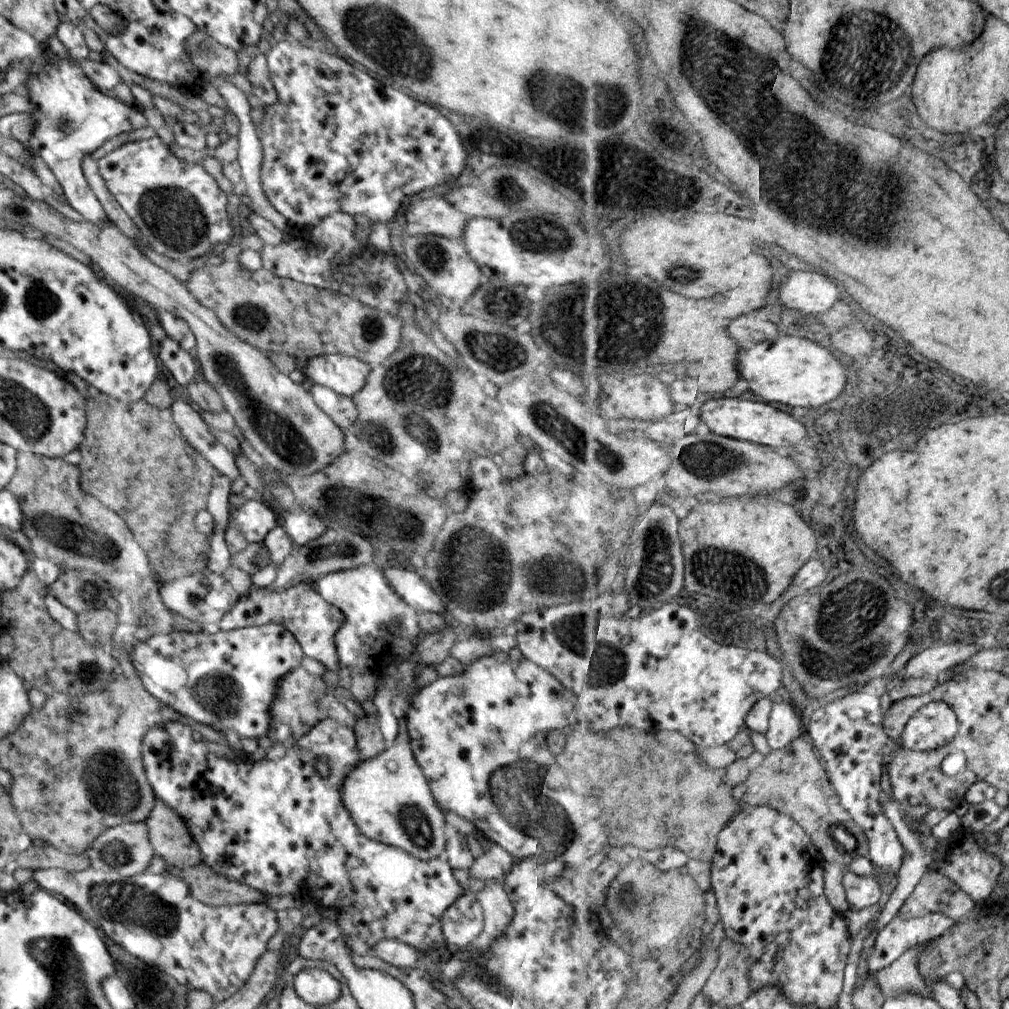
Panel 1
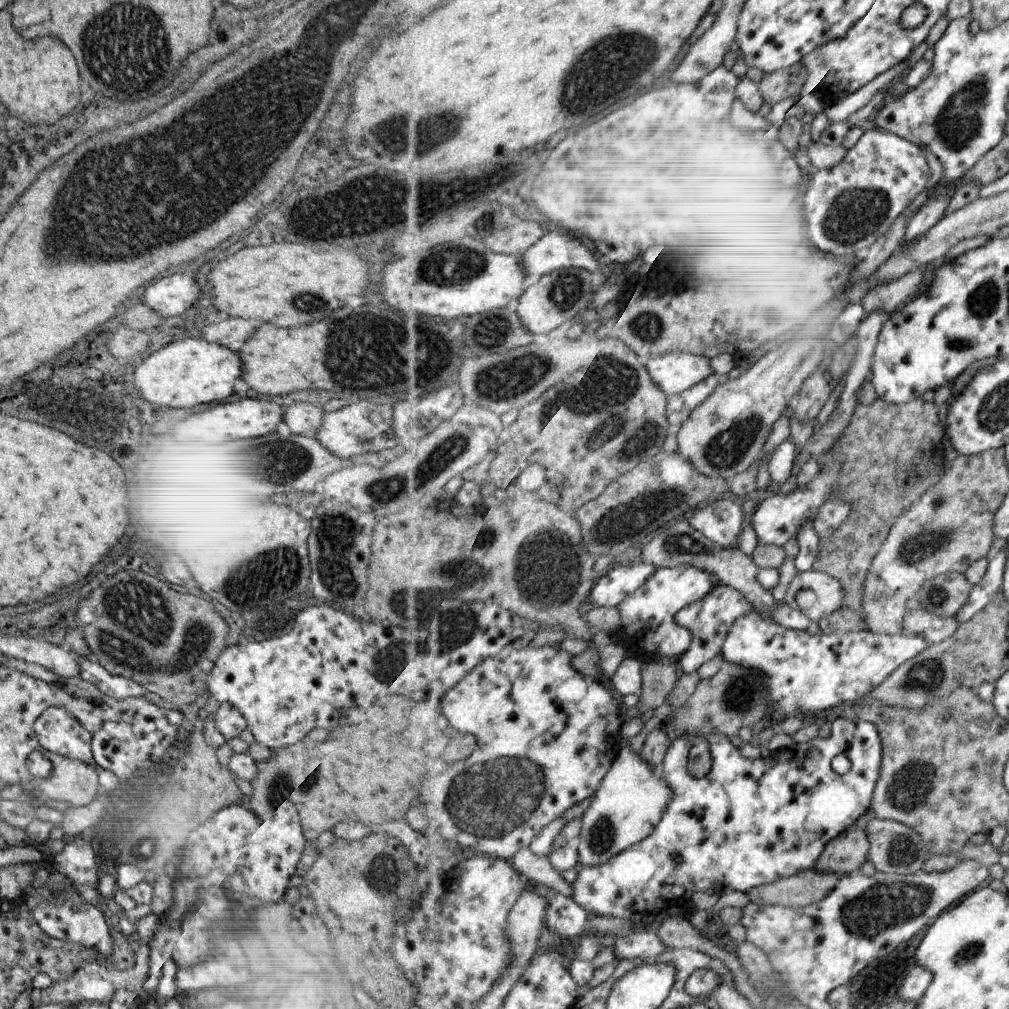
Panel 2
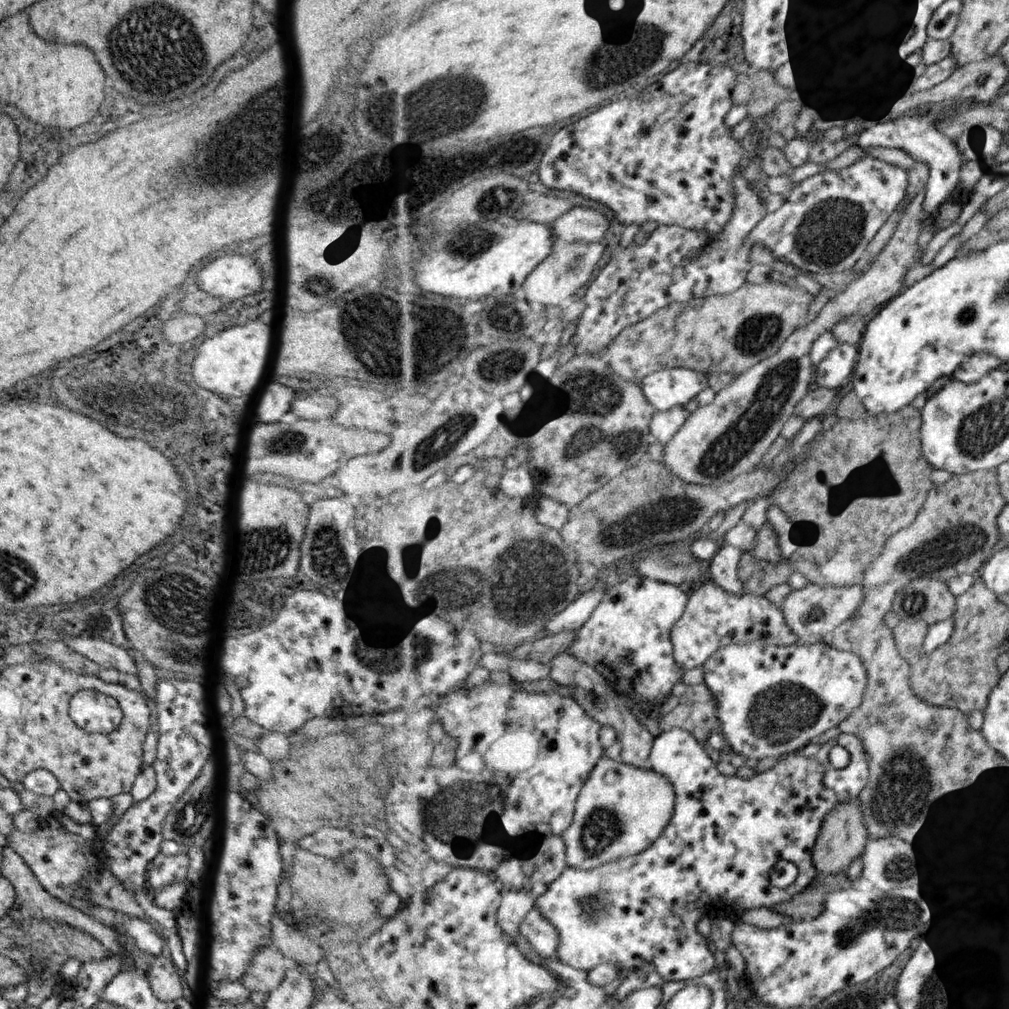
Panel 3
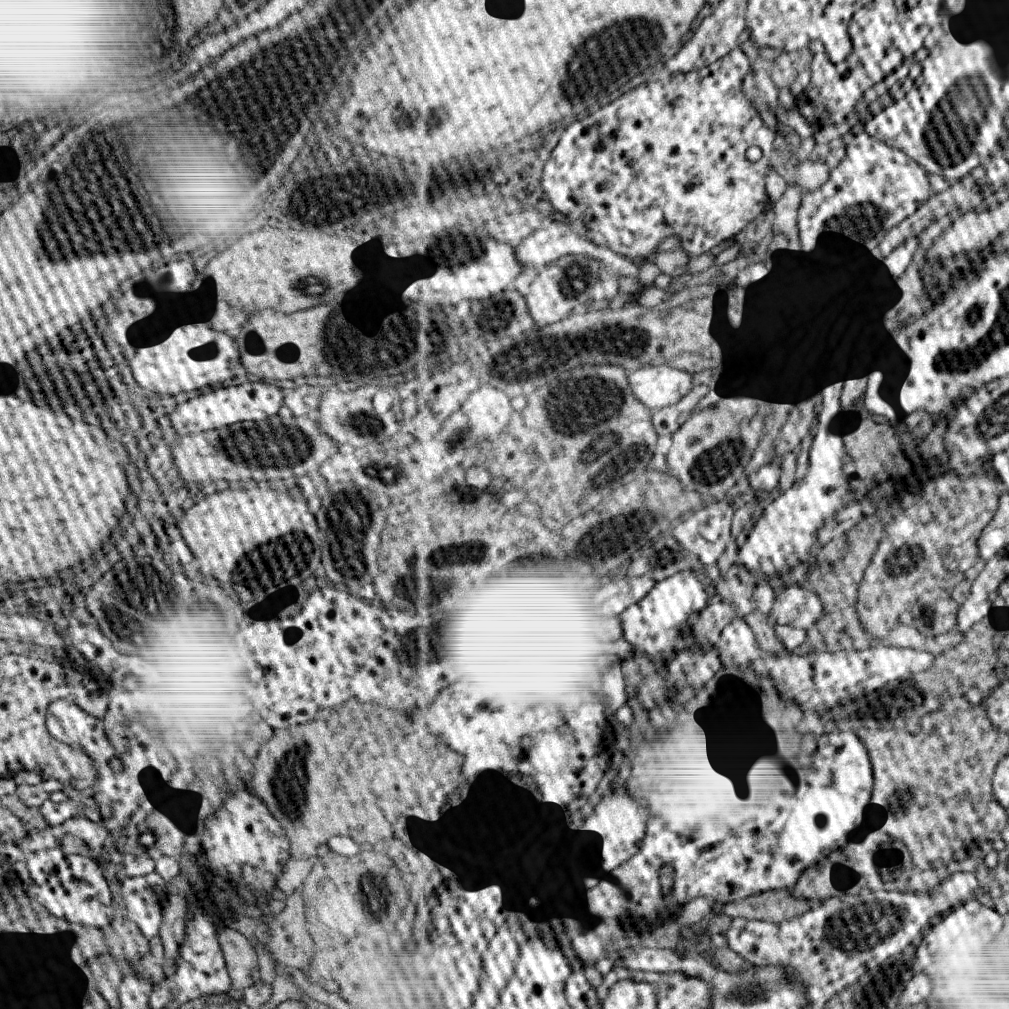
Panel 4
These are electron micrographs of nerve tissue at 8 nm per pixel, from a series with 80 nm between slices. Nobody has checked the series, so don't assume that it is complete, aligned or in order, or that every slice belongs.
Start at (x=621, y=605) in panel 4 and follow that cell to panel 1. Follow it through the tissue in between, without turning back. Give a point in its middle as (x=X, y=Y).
(x=409, y=587)

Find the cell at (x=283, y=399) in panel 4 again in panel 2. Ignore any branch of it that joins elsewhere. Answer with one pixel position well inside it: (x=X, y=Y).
(x=302, y=419)

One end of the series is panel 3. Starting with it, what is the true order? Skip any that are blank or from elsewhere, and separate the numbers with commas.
3, 1, 2, 4

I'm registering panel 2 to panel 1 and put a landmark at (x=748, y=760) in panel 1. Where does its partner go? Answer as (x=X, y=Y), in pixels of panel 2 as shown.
(x=245, y=761)

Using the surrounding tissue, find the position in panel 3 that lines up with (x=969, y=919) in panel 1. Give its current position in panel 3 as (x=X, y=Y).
(x=57, y=907)

